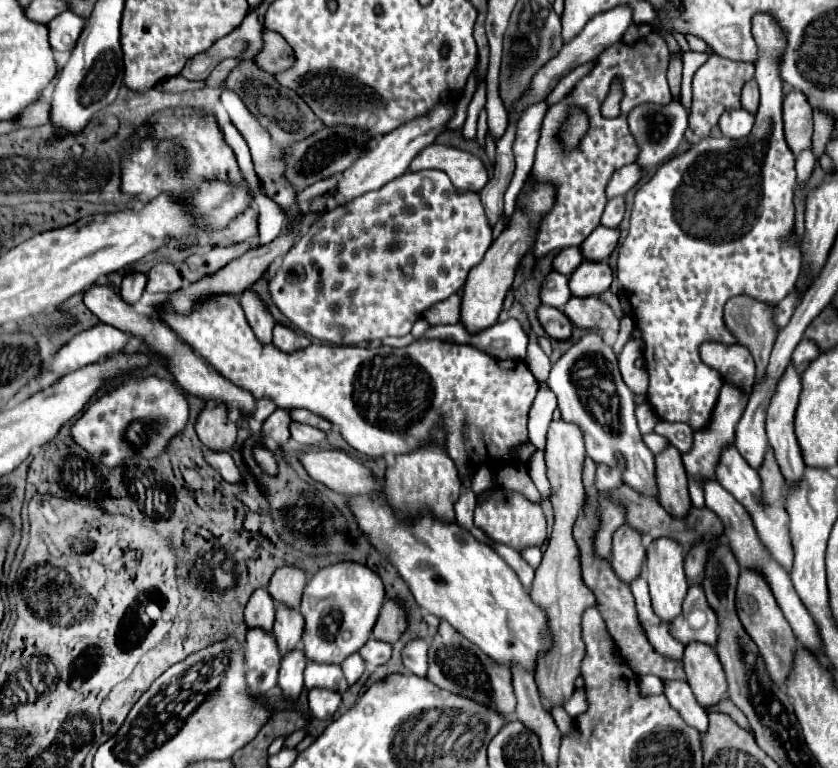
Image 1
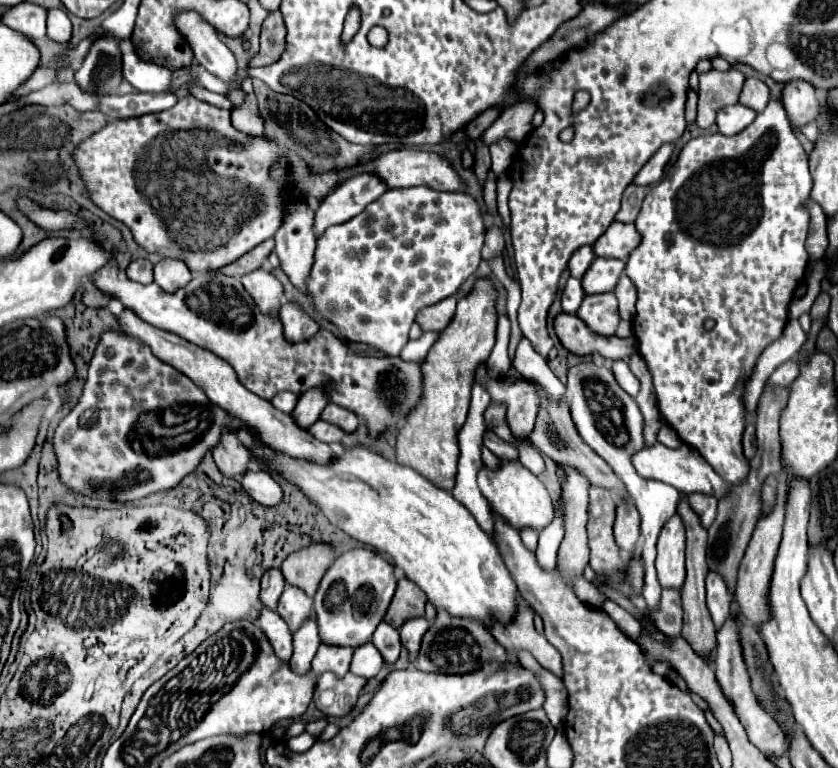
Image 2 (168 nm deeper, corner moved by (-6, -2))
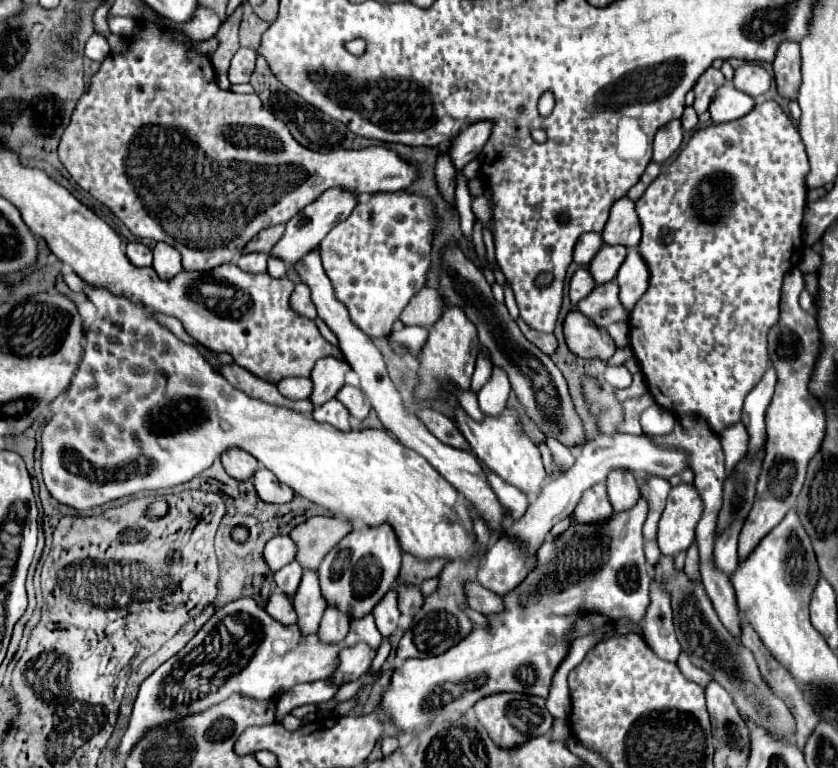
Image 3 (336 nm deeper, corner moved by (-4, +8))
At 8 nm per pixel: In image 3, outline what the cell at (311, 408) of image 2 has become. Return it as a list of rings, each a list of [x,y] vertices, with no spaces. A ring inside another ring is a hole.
[[[322,357],[318,359],[314,371],[312,371],[312,381],[314,381],[314,393],[310,395],[310,401],[320,407],[328,399],[336,395],[336,391],[342,389],[344,377],[350,371],[350,365],[344,359],[338,357]]]

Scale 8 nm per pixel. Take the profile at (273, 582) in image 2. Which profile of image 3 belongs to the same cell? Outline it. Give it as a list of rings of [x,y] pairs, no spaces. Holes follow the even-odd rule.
[[[278,535],[278,537],[274,537],[274,539],[270,539],[266,543],[264,557],[266,557],[266,563],[270,565],[270,569],[278,571],[286,563],[294,561],[294,557],[296,557],[296,545],[290,539],[290,535]]]

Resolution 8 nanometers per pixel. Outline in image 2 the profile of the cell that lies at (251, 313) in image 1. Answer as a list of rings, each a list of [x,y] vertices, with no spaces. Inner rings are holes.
[[[256,269],[256,271],[248,273],[248,275],[244,275],[242,277],[242,285],[246,287],[246,291],[256,301],[258,309],[264,315],[276,313],[282,307],[282,303],[280,303],[280,299],[282,299],[282,285],[266,269]]]

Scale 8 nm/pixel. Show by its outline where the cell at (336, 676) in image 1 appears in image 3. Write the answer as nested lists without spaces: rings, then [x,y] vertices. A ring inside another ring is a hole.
[[[328,605],[324,611],[324,617],[320,621],[318,637],[324,643],[340,643],[346,637],[348,623],[350,623],[348,615],[344,615],[336,605]]]

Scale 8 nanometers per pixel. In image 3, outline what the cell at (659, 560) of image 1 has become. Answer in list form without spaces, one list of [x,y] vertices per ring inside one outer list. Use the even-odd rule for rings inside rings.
[[[680,483],[670,489],[666,509],[658,523],[658,547],[664,555],[676,555],[692,545],[702,511],[702,497],[692,483]]]

